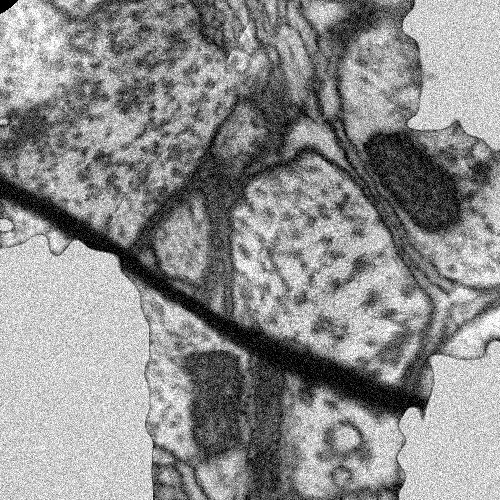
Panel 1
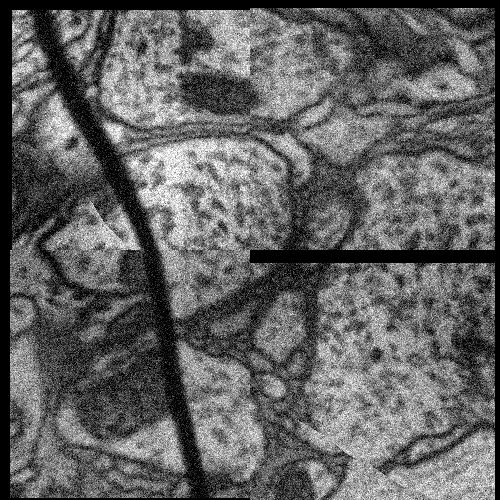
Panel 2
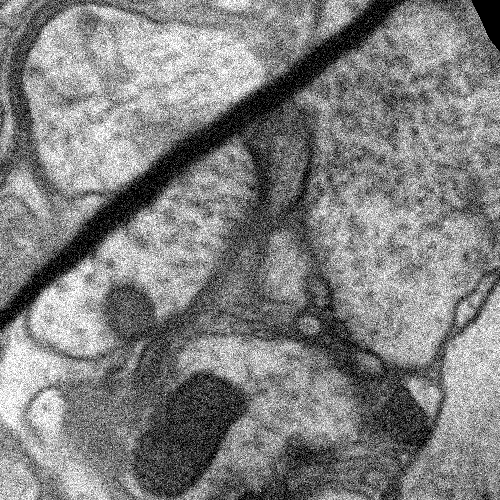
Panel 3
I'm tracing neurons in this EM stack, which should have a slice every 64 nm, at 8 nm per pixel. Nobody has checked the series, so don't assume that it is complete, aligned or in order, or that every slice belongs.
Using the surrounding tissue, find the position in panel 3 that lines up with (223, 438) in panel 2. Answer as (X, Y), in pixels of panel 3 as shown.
(314, 414)

